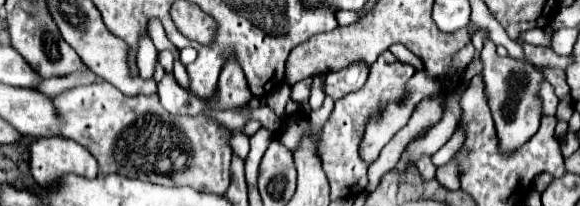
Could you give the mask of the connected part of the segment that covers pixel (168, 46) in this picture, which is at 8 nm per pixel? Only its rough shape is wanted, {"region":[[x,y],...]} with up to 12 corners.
{"region":[[150,19],[148,33],[158,52],[180,51],[169,41],[161,22]]}

